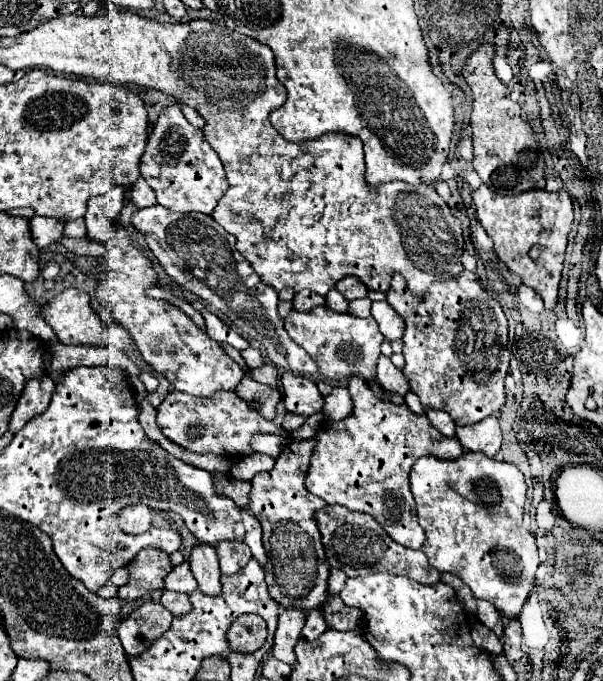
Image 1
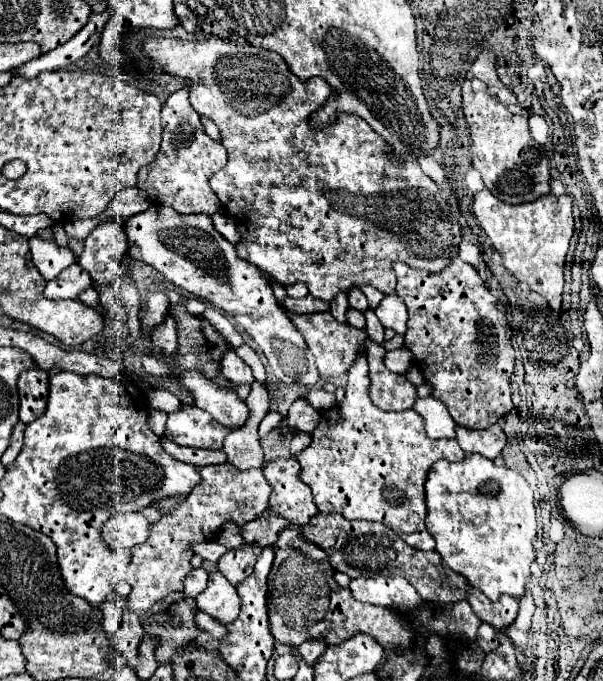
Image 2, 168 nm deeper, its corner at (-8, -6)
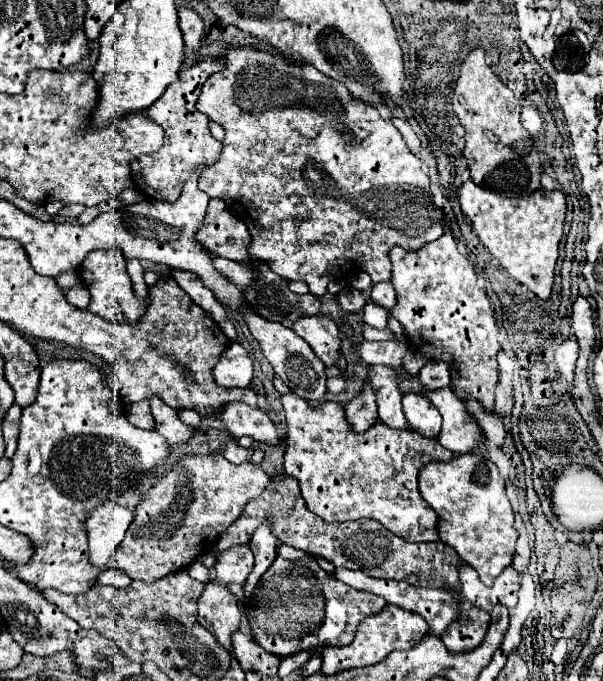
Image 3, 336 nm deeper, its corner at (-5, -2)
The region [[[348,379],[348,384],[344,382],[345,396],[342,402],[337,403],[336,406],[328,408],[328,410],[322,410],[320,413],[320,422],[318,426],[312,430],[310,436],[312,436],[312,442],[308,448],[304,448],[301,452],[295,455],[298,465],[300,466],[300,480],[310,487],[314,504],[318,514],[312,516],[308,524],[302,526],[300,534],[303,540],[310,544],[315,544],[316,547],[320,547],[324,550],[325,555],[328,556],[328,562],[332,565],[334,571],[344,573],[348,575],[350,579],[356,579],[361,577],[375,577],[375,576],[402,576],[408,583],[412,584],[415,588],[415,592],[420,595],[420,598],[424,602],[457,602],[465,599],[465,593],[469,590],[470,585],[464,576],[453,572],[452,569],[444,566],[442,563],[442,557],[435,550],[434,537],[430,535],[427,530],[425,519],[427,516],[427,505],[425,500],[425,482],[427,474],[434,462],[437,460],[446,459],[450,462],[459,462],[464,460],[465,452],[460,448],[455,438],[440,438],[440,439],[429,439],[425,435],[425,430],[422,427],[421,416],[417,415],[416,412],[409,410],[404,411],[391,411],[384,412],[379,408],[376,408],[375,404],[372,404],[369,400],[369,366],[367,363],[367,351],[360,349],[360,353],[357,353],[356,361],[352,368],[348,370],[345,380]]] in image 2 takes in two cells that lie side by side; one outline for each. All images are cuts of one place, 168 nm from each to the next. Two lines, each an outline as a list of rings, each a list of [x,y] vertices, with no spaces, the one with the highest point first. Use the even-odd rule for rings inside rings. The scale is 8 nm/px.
[[[360,349],[344,382],[345,396],[336,406],[322,410],[320,422],[312,430],[312,442],[295,455],[300,466],[300,480],[310,487],[318,513],[337,513],[345,520],[378,521],[395,532],[405,544],[422,551],[435,549],[434,537],[427,530],[425,482],[434,462],[464,460],[465,452],[455,438],[429,439],[422,427],[421,416],[409,410],[384,412],[369,400],[369,366],[367,351]]]
[[[318,513],[302,526],[303,540],[324,550],[334,571],[350,579],[375,576],[402,576],[412,584],[424,602],[457,602],[465,599],[470,585],[464,576],[444,566],[436,550],[422,551],[405,544],[395,532],[378,521],[345,520],[337,513]]]

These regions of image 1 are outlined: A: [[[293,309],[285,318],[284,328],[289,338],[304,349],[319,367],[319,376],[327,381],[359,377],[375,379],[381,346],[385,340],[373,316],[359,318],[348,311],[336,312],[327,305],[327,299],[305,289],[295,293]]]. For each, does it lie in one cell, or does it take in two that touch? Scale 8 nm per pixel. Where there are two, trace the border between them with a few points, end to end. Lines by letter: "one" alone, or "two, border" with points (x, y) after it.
A: two, border (326, 305), (318, 305), (308, 311), (293, 309)

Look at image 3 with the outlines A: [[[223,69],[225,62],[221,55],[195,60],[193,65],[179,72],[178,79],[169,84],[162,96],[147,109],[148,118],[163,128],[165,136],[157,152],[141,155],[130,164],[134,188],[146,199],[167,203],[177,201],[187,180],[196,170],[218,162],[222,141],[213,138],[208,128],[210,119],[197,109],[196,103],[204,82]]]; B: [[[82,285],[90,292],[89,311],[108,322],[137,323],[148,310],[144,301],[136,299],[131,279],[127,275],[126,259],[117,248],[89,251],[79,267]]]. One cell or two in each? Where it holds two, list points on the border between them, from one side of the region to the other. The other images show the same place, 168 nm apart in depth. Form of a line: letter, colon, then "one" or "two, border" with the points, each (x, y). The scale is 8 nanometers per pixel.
A: one
B: one

